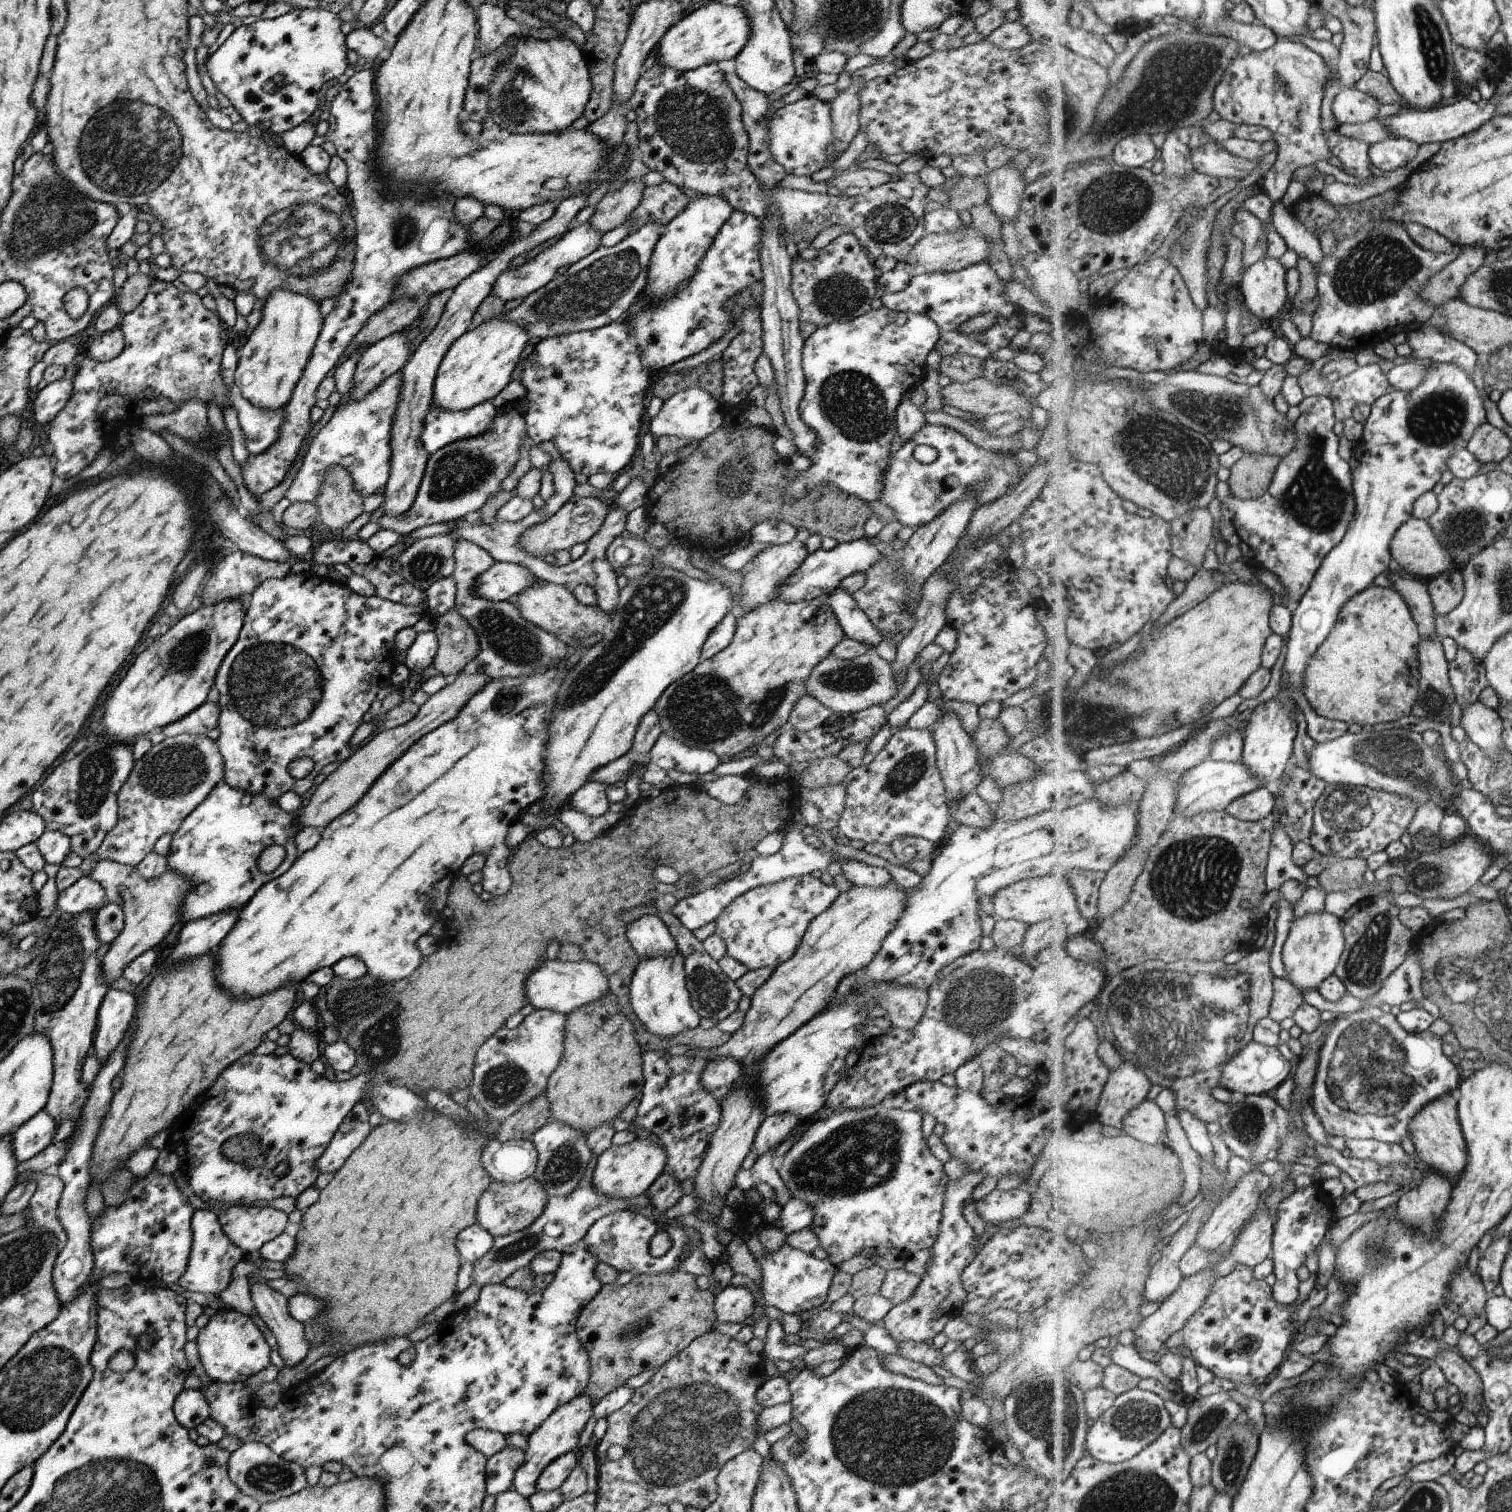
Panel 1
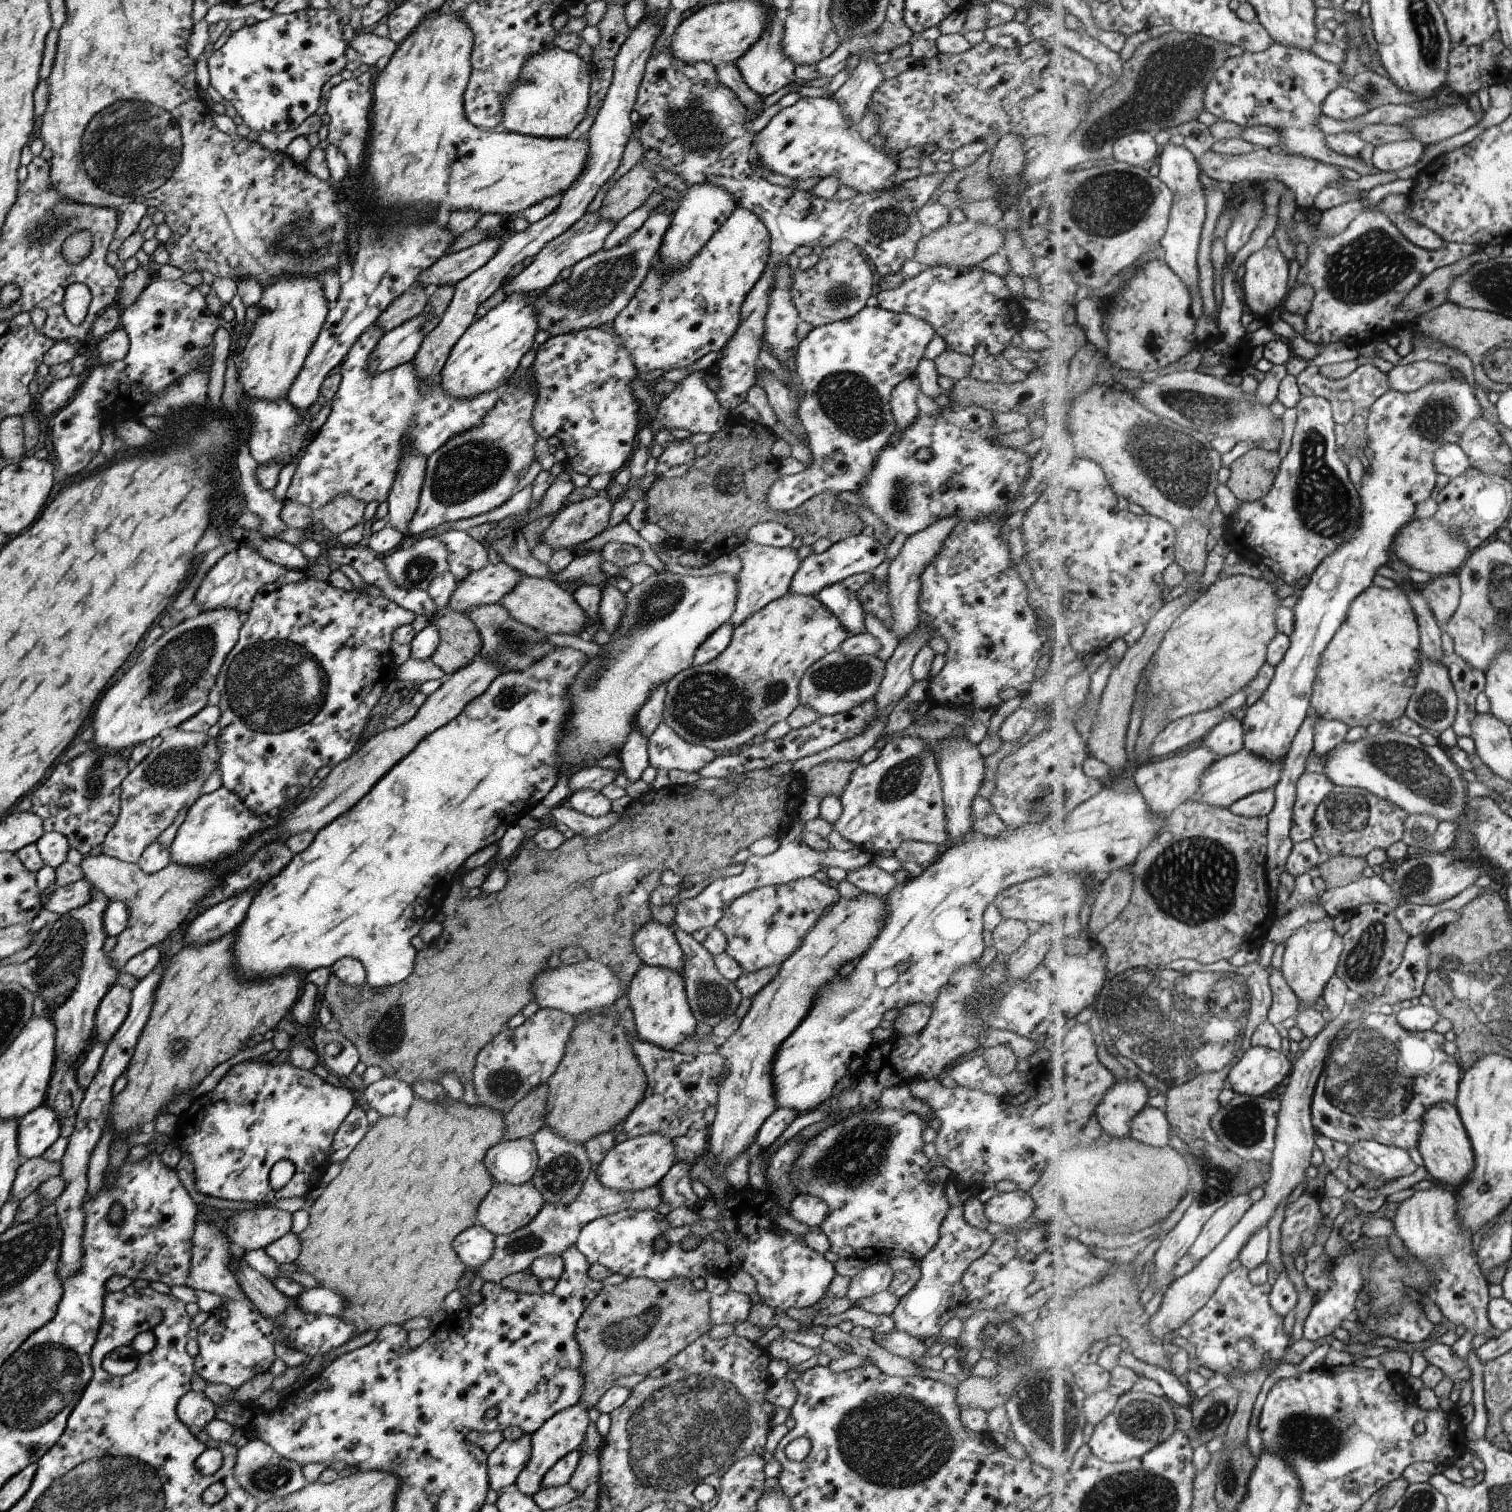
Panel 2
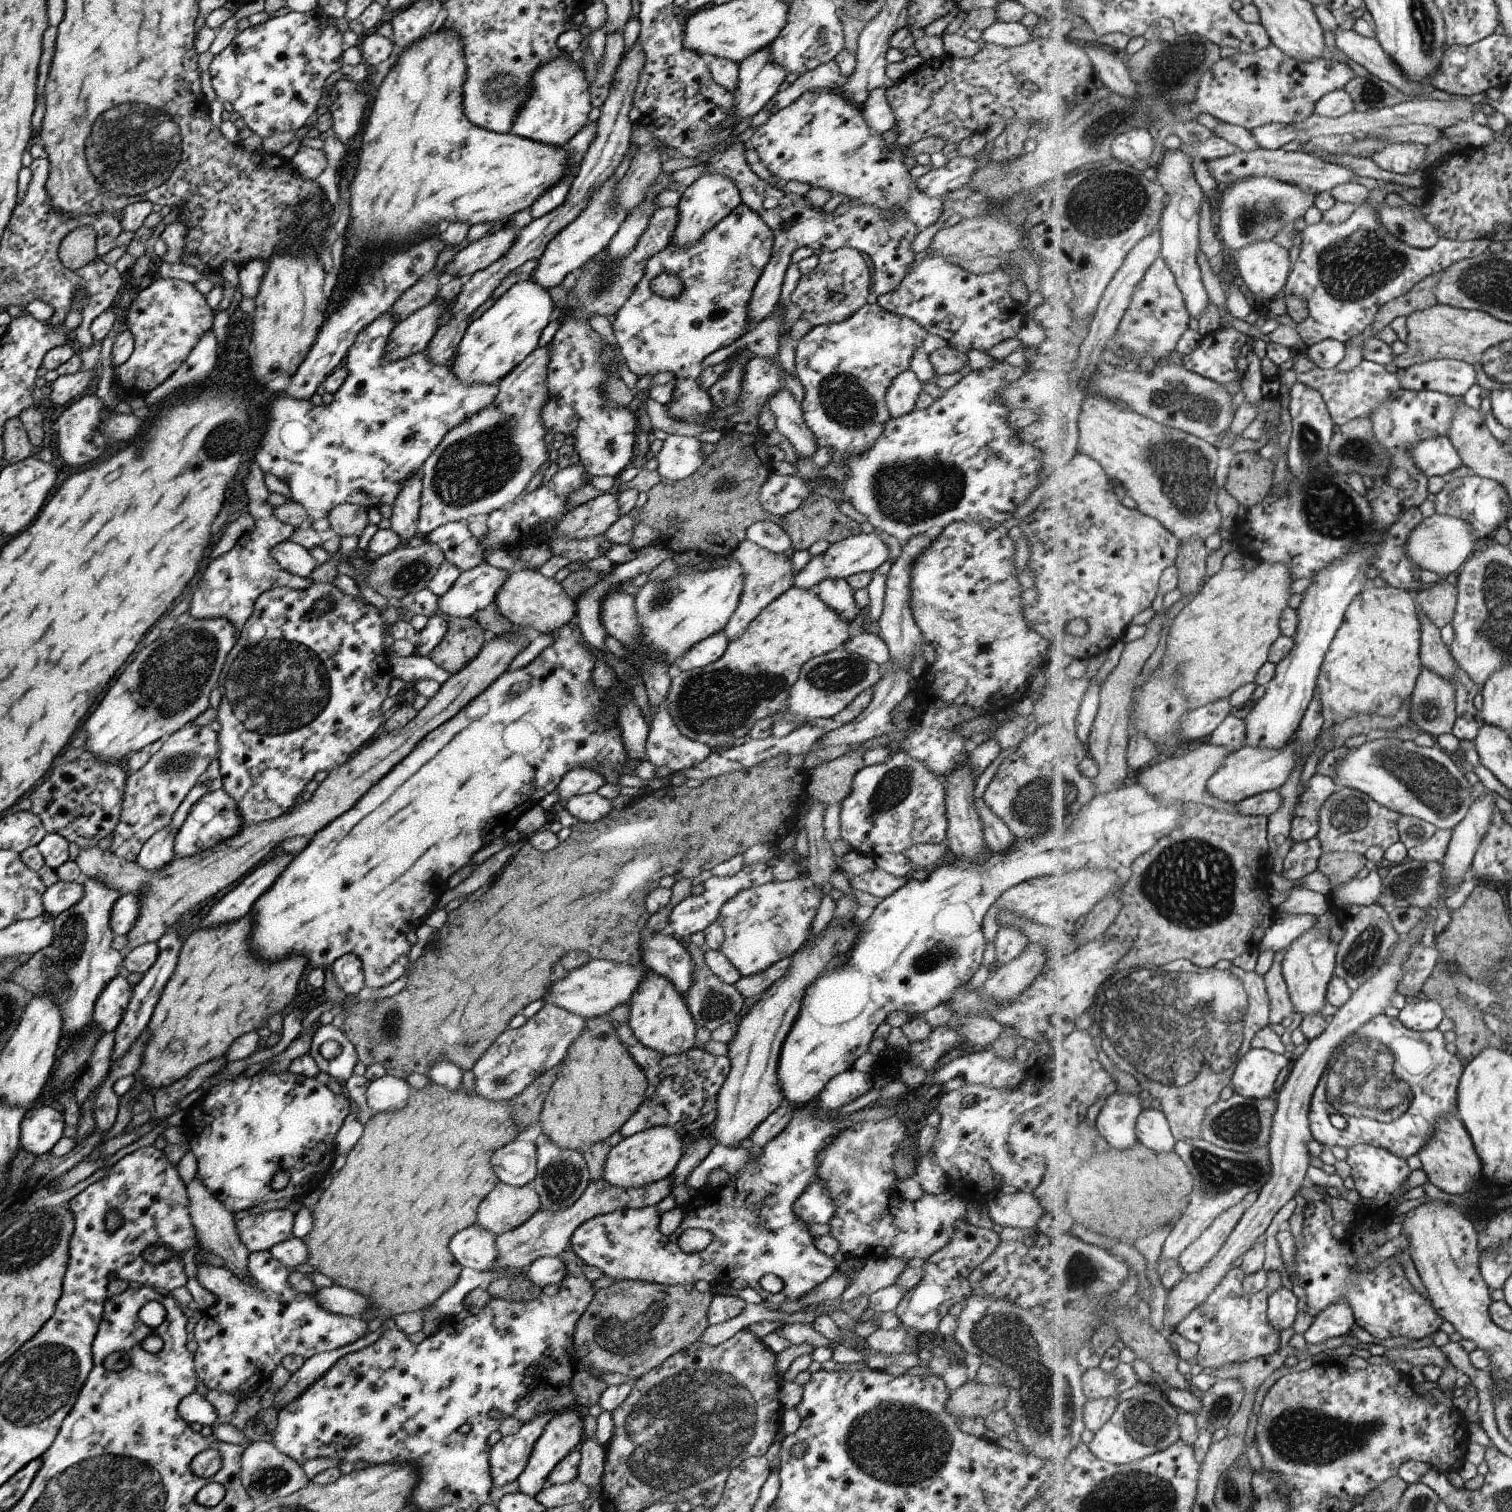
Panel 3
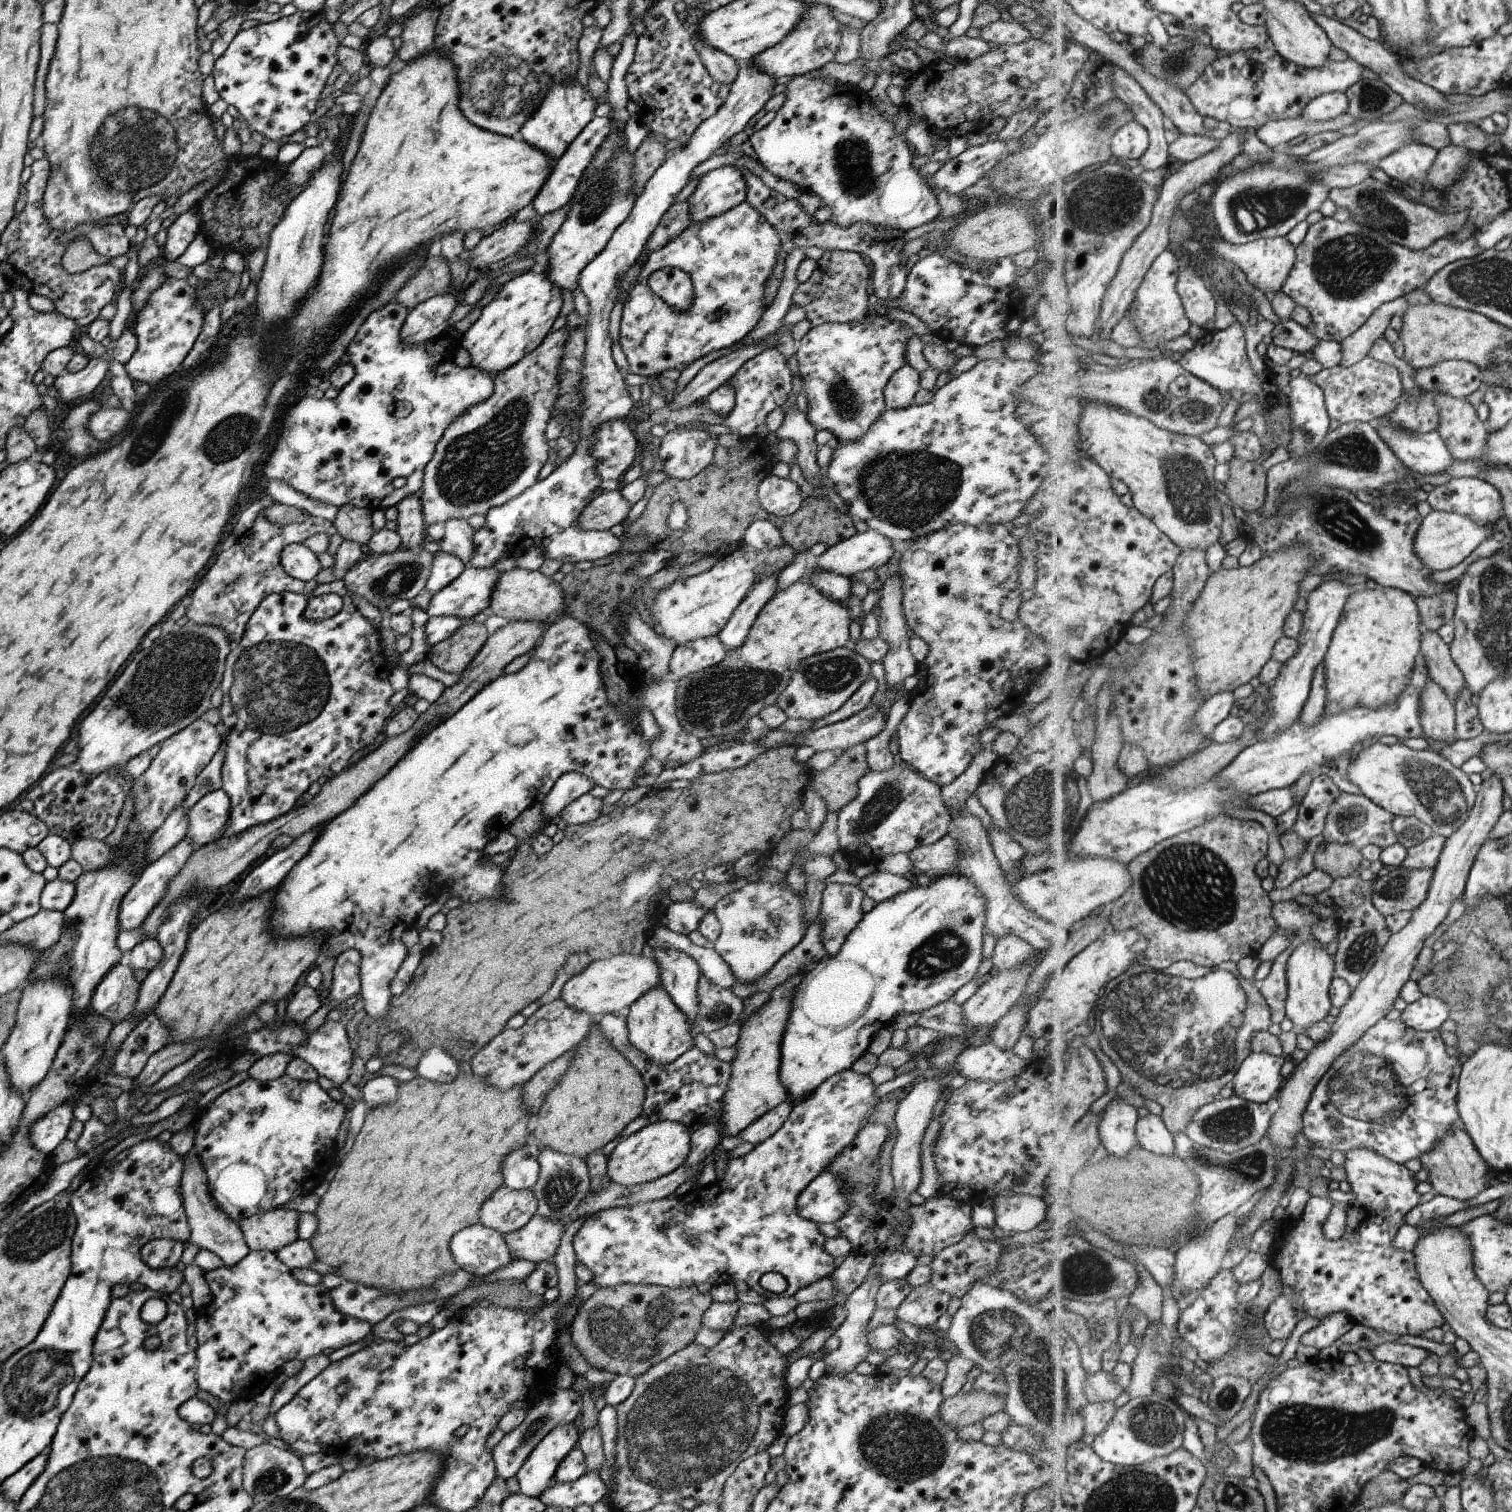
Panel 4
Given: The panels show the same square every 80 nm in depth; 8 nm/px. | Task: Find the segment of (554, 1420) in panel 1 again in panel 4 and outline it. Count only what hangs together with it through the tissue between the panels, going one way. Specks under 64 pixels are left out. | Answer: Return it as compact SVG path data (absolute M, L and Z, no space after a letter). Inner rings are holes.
M573 1423L555 1426L543 1438L514 1475L519 1492L524 1496L538 1498L553 1482L557 1466L576 1447L577 1430Z

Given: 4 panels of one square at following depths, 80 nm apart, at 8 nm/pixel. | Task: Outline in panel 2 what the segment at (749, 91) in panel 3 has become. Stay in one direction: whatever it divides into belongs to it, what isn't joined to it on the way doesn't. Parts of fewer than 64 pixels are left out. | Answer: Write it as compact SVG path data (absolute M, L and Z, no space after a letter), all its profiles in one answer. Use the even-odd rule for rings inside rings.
M772 7L769 10L769 22L767 22L765 30L757 38L757 42L753 46L749 46L749 50L735 64L745 86L759 96L762 101L794 80L794 64L791 64L789 58L785 58L785 54L781 52L782 22L782 16Z

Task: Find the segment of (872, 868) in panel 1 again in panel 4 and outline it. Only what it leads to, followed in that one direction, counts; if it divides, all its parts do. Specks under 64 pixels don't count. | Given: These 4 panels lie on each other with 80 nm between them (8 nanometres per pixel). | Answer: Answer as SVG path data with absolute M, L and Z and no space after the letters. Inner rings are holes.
M876 870L872 874L861 878L856 888L877 904L893 898L899 892L909 890L912 885L903 876L891 875L890 873Z

